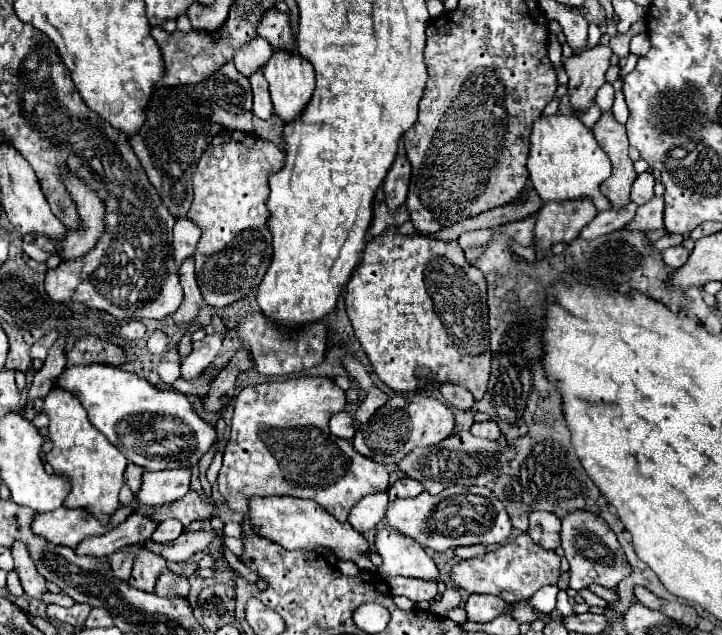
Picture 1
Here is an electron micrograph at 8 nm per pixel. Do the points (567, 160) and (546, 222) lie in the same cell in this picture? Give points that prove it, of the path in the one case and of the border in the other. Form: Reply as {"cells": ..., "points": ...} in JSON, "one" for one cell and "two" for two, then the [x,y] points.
{"cells":"two","points":[[544,203],[566,202],[578,199],[587,199],[594,204],[594,207],[598,211]]}

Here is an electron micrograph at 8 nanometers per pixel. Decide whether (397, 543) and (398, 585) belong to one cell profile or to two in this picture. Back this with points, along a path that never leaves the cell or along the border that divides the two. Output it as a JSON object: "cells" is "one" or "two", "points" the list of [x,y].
{"cells":"two","points":[[388,581],[391,578],[397,576],[413,577],[421,580],[434,580],[438,582],[439,594]]}

